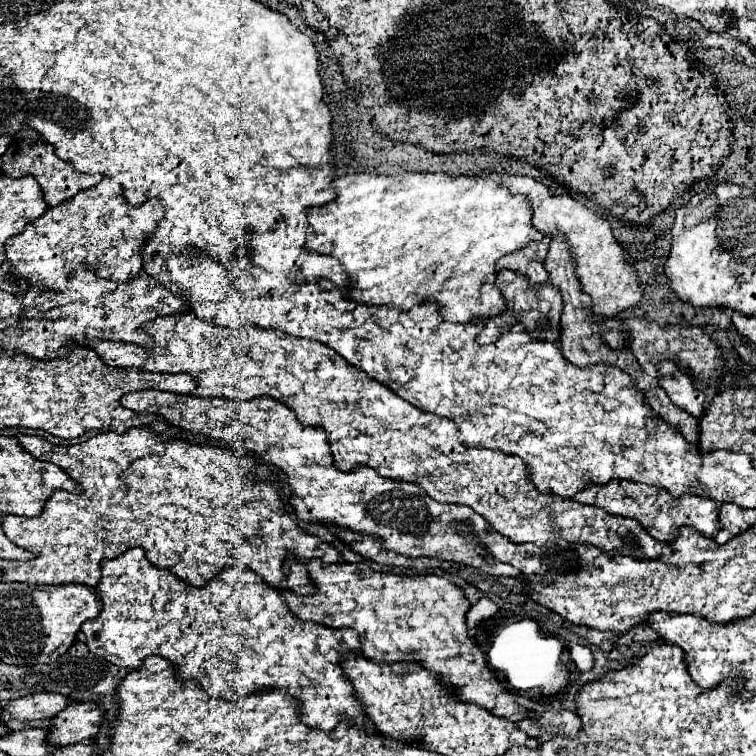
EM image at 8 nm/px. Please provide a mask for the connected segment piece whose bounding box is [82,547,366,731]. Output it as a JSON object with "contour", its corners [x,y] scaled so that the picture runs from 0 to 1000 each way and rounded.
{"contour":[[[183,724],[156,734],[148,742],[138,739],[132,747],[135,763],[127,774],[127,784],[135,795],[135,808],[127,819],[108,827],[114,853],[124,866],[167,885],[183,885],[193,869],[214,866],[235,880],[238,898],[246,901],[259,896],[275,919],[302,927],[317,927],[325,919],[354,909],[378,911],[386,922],[394,925],[399,954],[418,964],[437,967],[447,959],[447,954],[455,951],[466,959],[479,956],[484,943],[468,922],[468,911],[447,880],[458,858],[474,866],[479,864],[468,832],[442,832],[426,829],[421,824],[399,824],[399,819],[394,819],[370,792],[368,782],[328,750],[299,750],[270,776],[254,776],[225,755],[204,750],[190,737],[190,726]]]}

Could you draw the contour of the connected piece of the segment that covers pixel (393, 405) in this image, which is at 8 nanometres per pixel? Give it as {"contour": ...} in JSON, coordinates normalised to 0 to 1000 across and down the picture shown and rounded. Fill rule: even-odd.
{"contour":[[[254,411],[241,417],[209,419],[196,425],[193,438],[204,446],[206,462],[190,464],[183,456],[164,456],[153,451],[132,448],[108,448],[116,454],[146,485],[177,485],[204,493],[251,493],[262,504],[257,522],[262,525],[304,525],[325,530],[341,522],[354,522],[376,533],[392,546],[392,554],[402,562],[423,562],[434,570],[434,586],[439,591],[442,612],[450,623],[463,623],[468,615],[487,615],[497,620],[505,631],[532,634],[553,639],[571,660],[582,665],[611,665],[635,679],[643,689],[651,692],[653,702],[672,710],[680,718],[712,718],[720,721],[733,713],[749,713],[754,718],[783,718],[796,729],[817,726],[823,734],[836,734],[839,739],[865,739],[876,734],[878,718],[870,718],[857,702],[833,684],[807,681],[799,673],[770,668],[757,660],[738,660],[738,655],[720,655],[696,634],[696,615],[685,602],[669,602],[653,594],[624,594],[606,583],[603,560],[569,549],[534,528],[529,528],[516,512],[489,501],[479,488],[458,480],[442,462],[410,451],[406,447],[376,443],[362,435],[349,435],[341,430],[317,430],[317,433],[288,433],[262,422]],[[426,472],[434,472],[429,480]]]}

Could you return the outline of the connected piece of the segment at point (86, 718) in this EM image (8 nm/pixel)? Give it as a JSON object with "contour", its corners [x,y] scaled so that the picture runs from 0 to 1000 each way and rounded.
{"contour":[[[90,930],[90,935],[69,951],[66,983],[82,988],[124,980],[138,951],[140,943],[135,943],[135,935],[127,930]]]}

